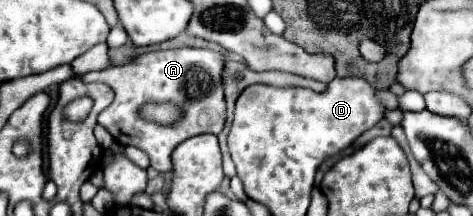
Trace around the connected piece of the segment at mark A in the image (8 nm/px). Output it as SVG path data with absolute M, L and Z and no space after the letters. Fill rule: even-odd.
M174 48L148 52L132 58L126 64L112 66L100 72L88 72L84 82L104 82L114 90L114 102L100 112L98 122L114 136L120 146L136 146L150 158L150 166L158 172L172 172L172 150L196 134L220 134L226 122L226 100L222 88L224 56L216 50ZM146 102L174 102L182 110L182 118L174 124L158 124L140 116L140 106Z

